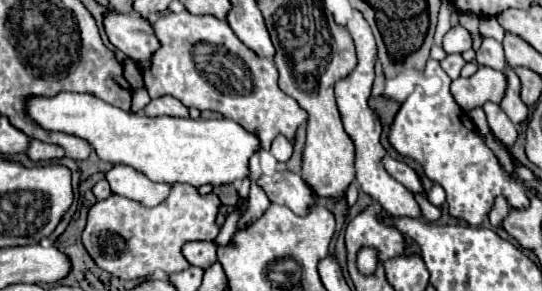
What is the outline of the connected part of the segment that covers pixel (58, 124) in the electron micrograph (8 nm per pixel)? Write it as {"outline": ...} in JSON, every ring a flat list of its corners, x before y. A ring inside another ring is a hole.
{"outline":[[59,92,55,96,31,96,25,100,25,110,29,118,49,132,63,132,77,138,83,138,91,144,91,148,97,152,101,160,107,160,111,164,125,164,135,168,137,172,145,174,153,182,187,182,191,186,203,186,203,184,227,184,235,180,243,180,249,176,249,156,259,150,259,140,255,134,243,130,233,120,221,118,221,120,193,120,193,118,171,118,171,116,137,116,131,112,125,112,121,108,115,108,103,100,99,100,93,94,75,94,75,92]]}

